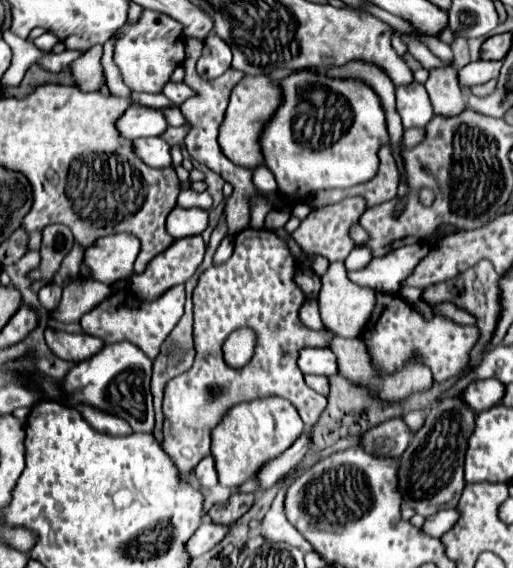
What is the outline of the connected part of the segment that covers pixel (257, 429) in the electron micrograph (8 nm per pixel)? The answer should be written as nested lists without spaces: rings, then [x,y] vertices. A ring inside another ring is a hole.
[[[259,398],[253,402],[243,402],[231,408],[223,420],[213,428],[211,454],[215,456],[215,468],[219,474],[219,484],[237,490],[245,480],[257,476],[259,468],[283,454],[303,432],[303,422],[295,406],[283,398]]]

